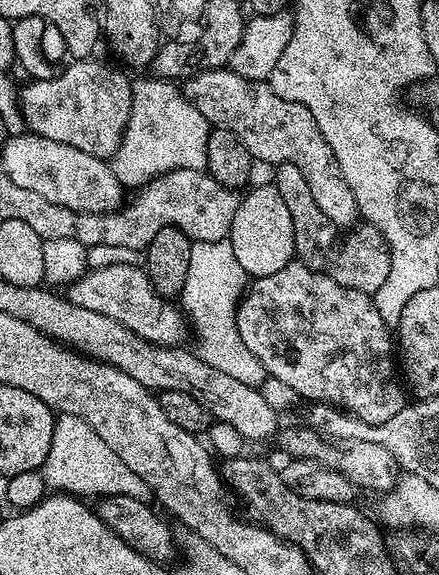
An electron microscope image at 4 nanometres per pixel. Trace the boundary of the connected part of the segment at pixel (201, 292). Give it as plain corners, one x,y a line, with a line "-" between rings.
192,242
189,252
189,277
185,279
185,288
181,295
181,309
189,319
190,329
199,337
197,353
209,364
222,370
228,369
230,358
239,362
252,361
249,348
237,332
235,313
239,299
243,297
249,285
249,277
238,264
231,244
222,242

